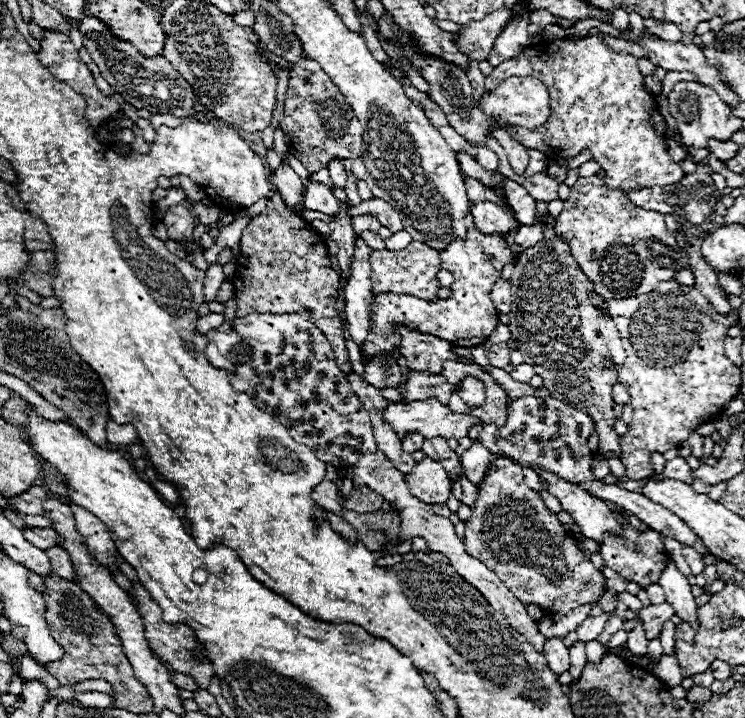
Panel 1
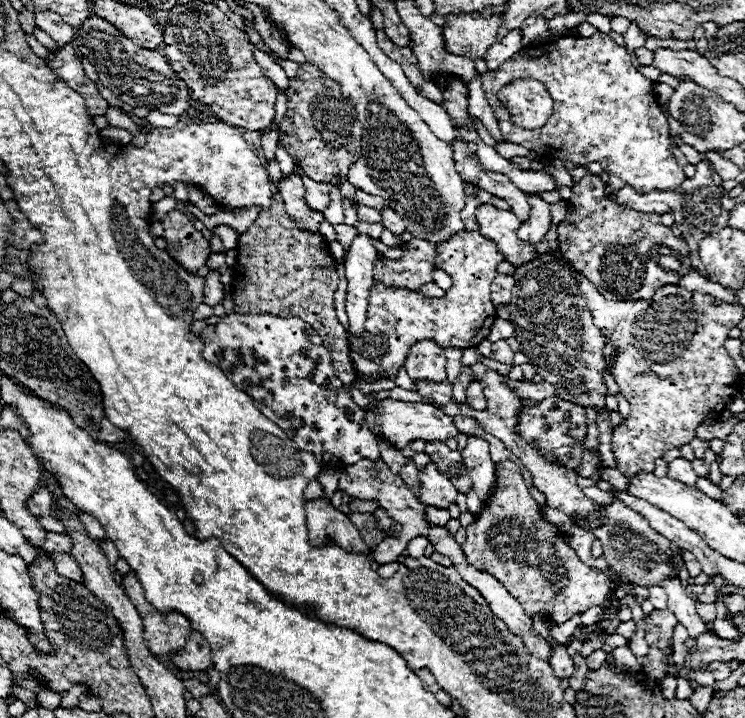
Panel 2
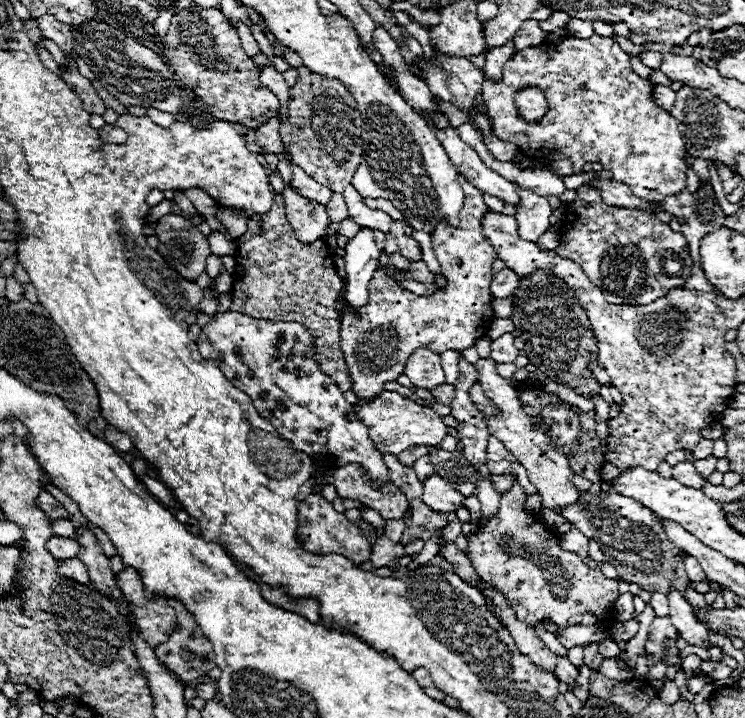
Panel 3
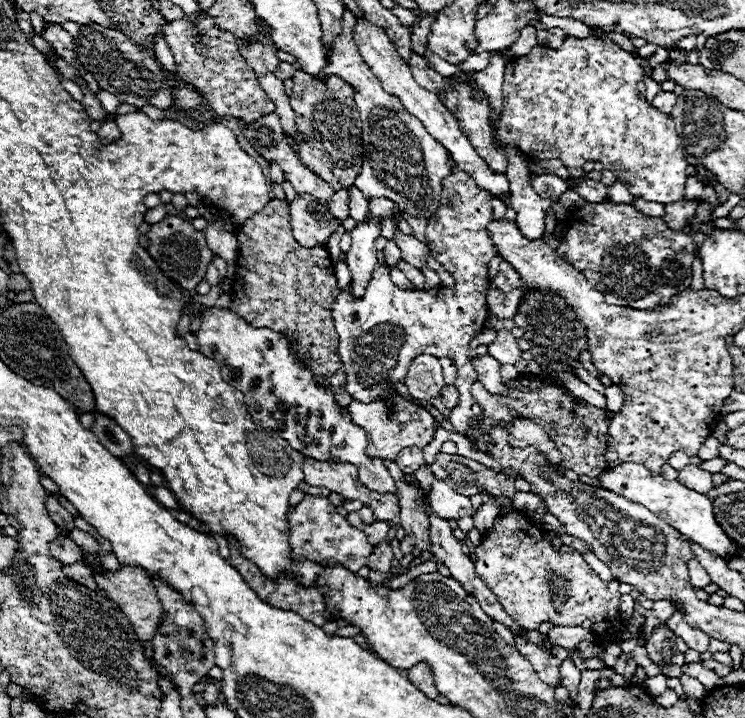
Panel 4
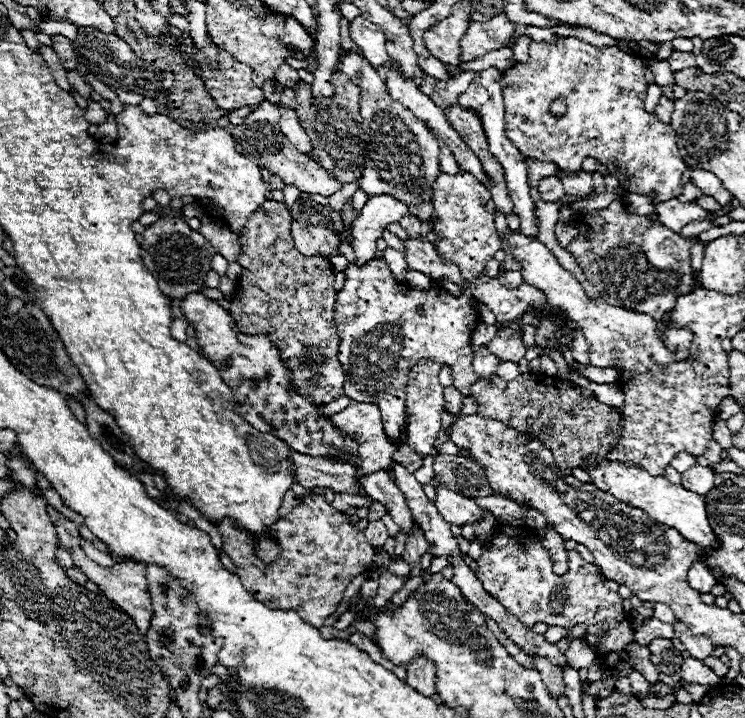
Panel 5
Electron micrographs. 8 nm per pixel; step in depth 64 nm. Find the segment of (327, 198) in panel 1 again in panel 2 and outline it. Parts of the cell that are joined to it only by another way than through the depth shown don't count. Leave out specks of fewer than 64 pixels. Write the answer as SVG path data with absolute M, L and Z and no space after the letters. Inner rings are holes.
M302 170L296 172L300 178L302 178L302 184L304 184L304 190L306 190L306 204L324 212L330 204L330 190L328 190L328 184L322 184L322 182L314 182L310 180Z

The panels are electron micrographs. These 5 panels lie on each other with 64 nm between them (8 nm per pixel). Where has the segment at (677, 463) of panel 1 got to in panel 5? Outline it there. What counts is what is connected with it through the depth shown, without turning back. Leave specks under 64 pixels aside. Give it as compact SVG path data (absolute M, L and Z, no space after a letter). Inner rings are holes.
M692 466L690 470L682 472L682 486L686 486L686 490L694 490L696 494L706 494L714 488L714 472L706 466Z

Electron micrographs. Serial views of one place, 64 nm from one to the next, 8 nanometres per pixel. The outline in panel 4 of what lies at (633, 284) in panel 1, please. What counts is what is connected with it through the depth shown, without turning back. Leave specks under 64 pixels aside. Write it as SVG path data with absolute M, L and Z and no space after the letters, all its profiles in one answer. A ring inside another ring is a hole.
M586 202L576 210L578 216L570 216L568 220L568 232L562 240L562 244L556 248L560 256L568 256L572 266L578 266L582 274L586 274L586 280L596 288L602 290L602 296L606 302L616 306L634 306L636 310L654 310L654 306L670 302L674 294L680 294L682 290L690 288L692 282L692 260L694 250L712 234L714 228L700 234L684 234L674 232L666 226L662 218L644 216L636 212L628 204L602 204L602 202Z

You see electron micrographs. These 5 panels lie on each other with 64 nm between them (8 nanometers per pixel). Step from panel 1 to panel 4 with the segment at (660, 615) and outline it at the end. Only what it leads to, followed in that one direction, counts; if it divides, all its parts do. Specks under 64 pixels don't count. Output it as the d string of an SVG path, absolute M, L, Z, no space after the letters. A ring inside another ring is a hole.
M658 628L654 636L646 642L648 656L654 660L654 664L666 678L680 678L684 666L684 654L676 648L674 640L676 636L672 634L672 630Z

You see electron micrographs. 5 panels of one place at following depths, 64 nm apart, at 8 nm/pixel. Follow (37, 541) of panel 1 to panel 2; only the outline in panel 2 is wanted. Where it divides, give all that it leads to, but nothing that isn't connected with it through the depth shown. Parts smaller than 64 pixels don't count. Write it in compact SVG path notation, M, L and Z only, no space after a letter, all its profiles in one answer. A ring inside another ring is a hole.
M48 532L46 534L46 540L42 544L42 548L48 552L48 554L54 554L54 552L62 552L62 554L70 554L72 552L72 540L70 536L66 534L54 534L54 532Z

